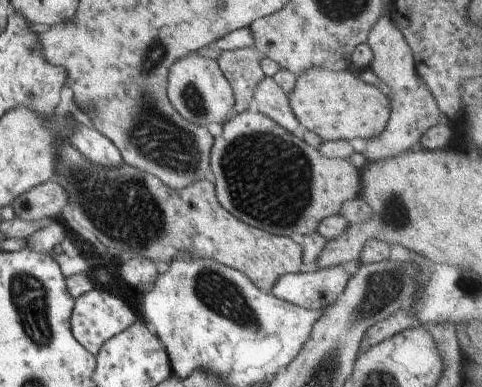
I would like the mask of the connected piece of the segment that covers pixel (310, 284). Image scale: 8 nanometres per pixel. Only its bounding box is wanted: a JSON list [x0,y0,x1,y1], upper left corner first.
[272,265,352,310]

